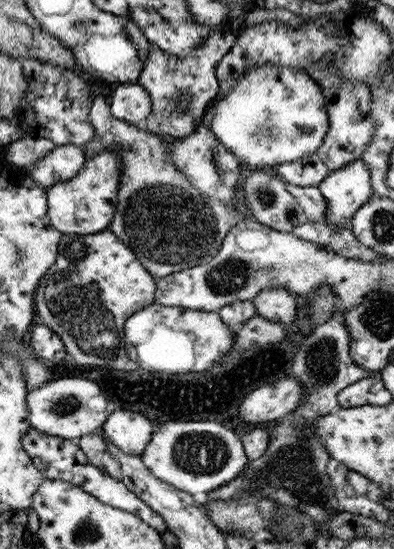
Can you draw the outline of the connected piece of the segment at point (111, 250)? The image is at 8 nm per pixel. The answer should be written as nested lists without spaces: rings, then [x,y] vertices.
[[[108,229],[81,236],[62,234],[54,263],[34,288],[33,306],[37,322],[49,327],[62,340],[69,362],[118,371],[136,371],[139,367],[128,360],[124,351],[123,323],[135,311],[154,302],[154,290],[155,278],[140,265],[134,252]]]

